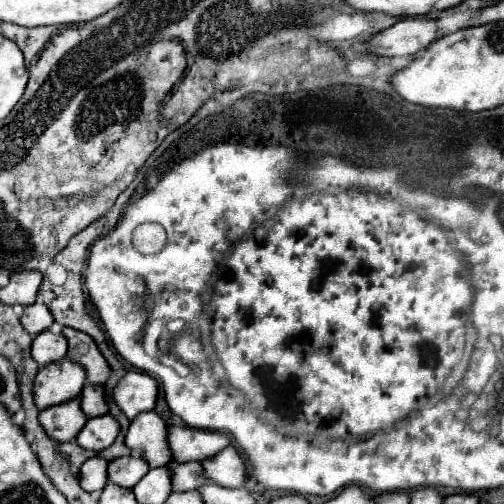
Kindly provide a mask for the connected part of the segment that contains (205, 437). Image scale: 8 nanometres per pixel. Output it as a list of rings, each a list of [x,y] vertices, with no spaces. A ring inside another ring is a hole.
[[[168,426],[166,440],[170,452],[178,454],[174,458],[176,462],[202,462],[230,444],[230,440],[220,432],[198,430],[188,426]]]

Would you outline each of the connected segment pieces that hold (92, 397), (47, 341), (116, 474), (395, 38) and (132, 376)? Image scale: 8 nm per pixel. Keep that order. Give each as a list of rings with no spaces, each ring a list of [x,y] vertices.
[[[86,384],[82,388],[82,394],[80,394],[80,406],[88,418],[104,416],[108,412],[108,406],[104,400],[104,388],[94,386],[94,384]]]
[[[44,330],[42,334],[38,334],[32,342],[32,358],[36,360],[36,364],[42,368],[46,364],[58,362],[64,358],[66,352],[66,340],[62,334],[54,334],[50,330]]]
[[[124,456],[124,458],[116,458],[108,464],[108,480],[122,488],[134,488],[148,470],[150,468],[148,468],[148,464],[144,464],[142,458]]]
[[[402,18],[400,22],[396,22],[394,26],[374,34],[366,44],[370,54],[376,56],[412,56],[422,52],[430,42],[434,42],[438,38],[438,26],[432,20],[422,20],[422,18]]]
[[[128,370],[112,390],[114,402],[128,416],[128,420],[132,420],[136,414],[144,410],[154,410],[156,396],[158,382],[146,372],[138,370]]]

